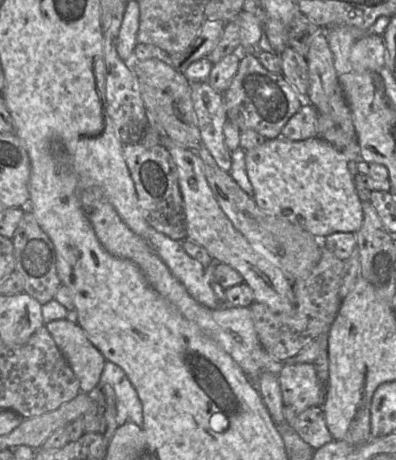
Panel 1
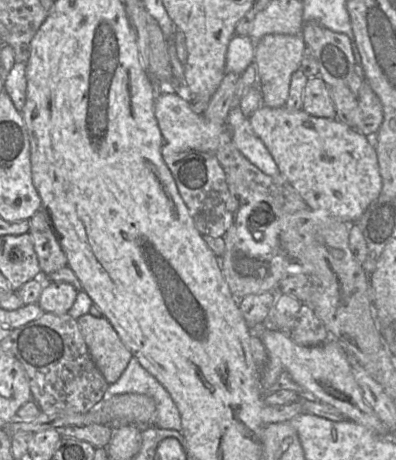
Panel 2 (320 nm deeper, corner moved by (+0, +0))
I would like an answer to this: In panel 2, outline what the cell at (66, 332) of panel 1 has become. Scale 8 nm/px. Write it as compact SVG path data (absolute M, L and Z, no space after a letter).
M87 313L77 322L92 361L108 384L115 382L125 370L132 353L104 316L95 317Z

